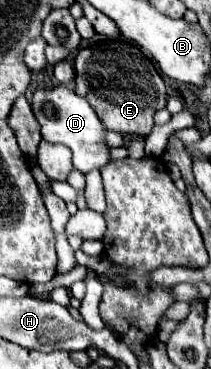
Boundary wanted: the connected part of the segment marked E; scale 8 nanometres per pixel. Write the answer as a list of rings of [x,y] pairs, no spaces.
[[[111,40],[107,44],[81,48],[73,66],[77,82],[75,92],[93,106],[107,130],[143,138],[151,132],[153,114],[167,106],[167,90],[153,62],[139,50],[135,42]]]

